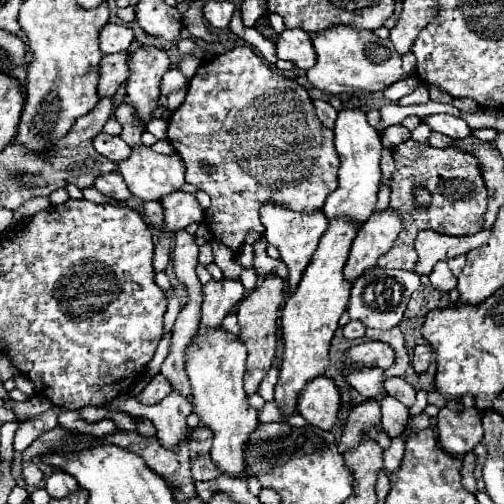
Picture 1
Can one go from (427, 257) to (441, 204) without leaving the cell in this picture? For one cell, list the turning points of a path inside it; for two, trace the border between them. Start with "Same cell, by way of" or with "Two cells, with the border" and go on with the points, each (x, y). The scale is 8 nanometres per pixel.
Two cells, with the border (414, 271), (418, 265), (418, 254), (416, 254), (414, 242), (416, 236), (422, 230), (434, 230), (434, 232), (448, 236), (467, 236), (475, 233)

